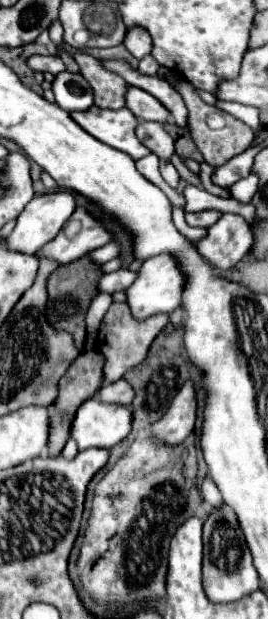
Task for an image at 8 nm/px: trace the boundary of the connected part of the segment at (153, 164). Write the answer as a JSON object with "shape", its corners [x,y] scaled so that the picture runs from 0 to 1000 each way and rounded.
{"shape":[[[549,250],[549,254],[526,254],[519,260],[504,260],[504,267],[511,267],[511,276],[541,286],[541,289],[556,289],[571,299],[586,299],[623,318],[631,318],[631,325],[638,325],[638,331],[653,331],[653,328],[690,328],[690,318],[683,315],[668,315],[668,312],[653,312],[653,305],[638,305],[616,292],[608,292],[608,286],[601,286],[601,279],[593,279],[593,257],[586,257],[586,250]]]}

